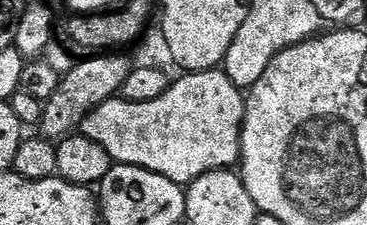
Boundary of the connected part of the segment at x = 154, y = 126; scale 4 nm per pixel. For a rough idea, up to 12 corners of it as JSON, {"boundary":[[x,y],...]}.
{"boundary":[[221,68],[82,121],[115,163],[179,184],[242,156],[243,91]]}

